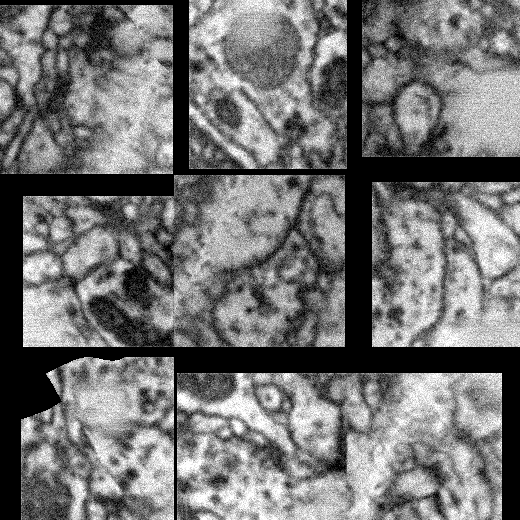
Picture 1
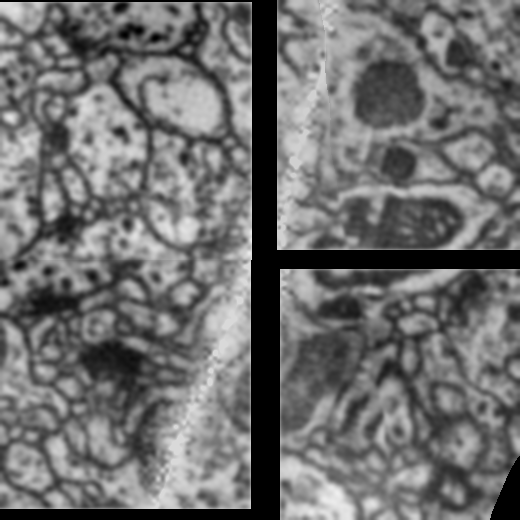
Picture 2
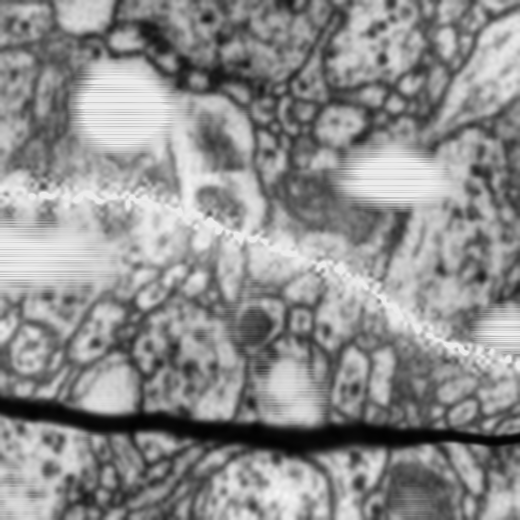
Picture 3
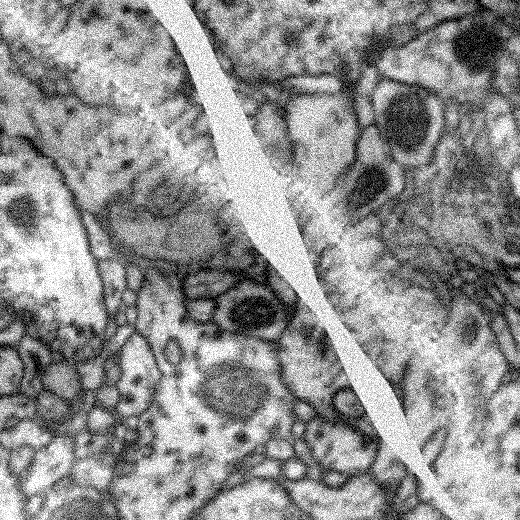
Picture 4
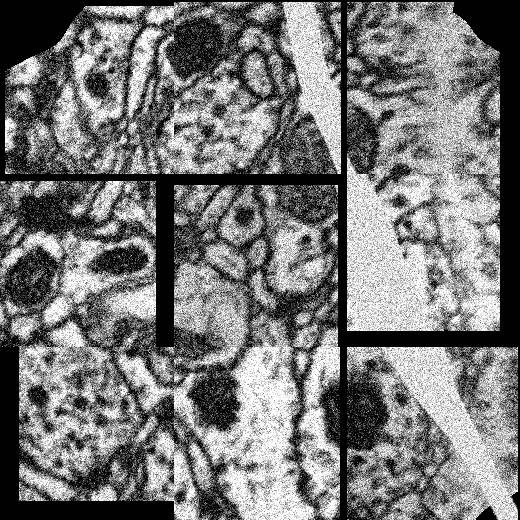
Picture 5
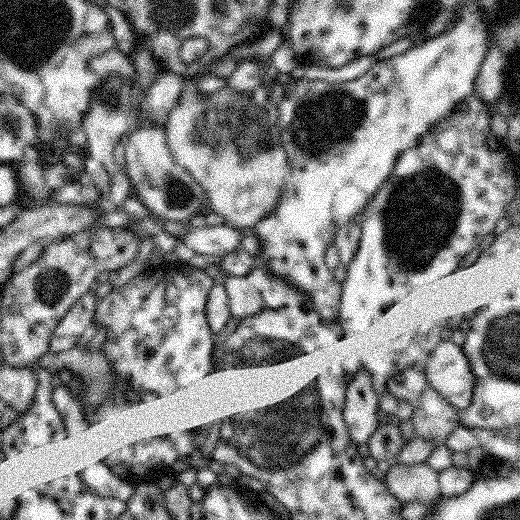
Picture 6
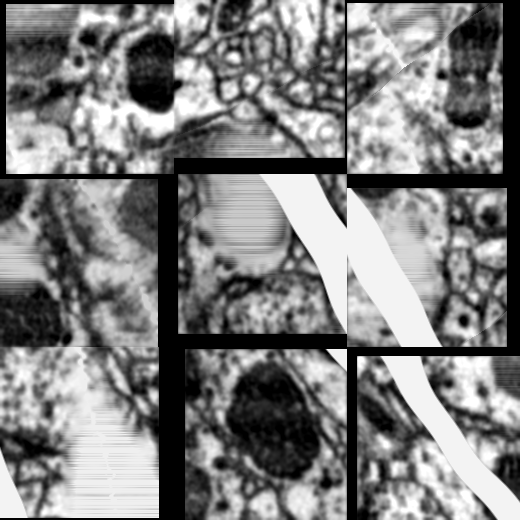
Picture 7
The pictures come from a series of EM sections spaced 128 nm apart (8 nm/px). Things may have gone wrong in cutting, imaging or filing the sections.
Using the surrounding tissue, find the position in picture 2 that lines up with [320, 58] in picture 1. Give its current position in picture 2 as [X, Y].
[435, 62]

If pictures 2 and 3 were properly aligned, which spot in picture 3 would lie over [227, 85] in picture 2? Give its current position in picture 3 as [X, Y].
[83, 374]

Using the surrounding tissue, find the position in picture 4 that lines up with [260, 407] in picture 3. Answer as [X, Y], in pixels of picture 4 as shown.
[240, 378]

